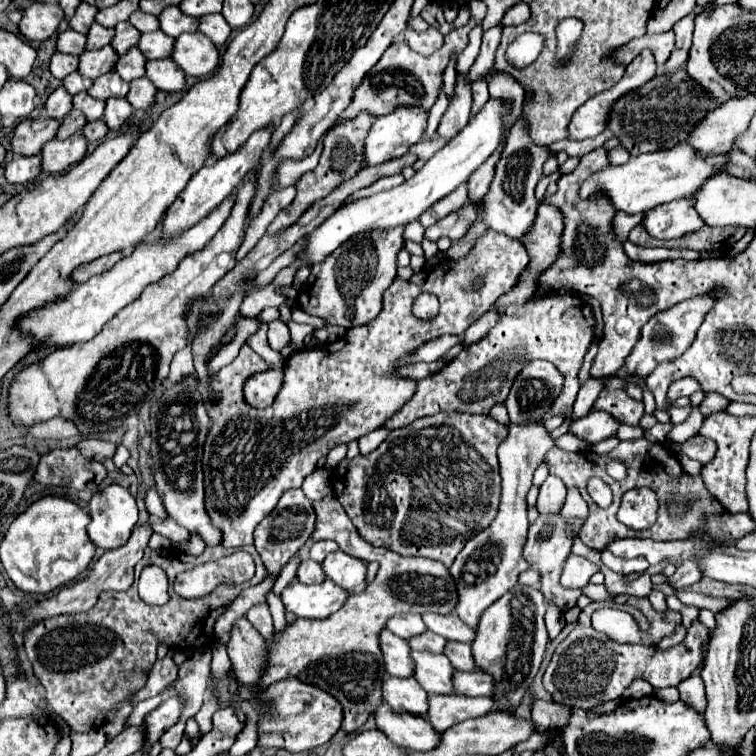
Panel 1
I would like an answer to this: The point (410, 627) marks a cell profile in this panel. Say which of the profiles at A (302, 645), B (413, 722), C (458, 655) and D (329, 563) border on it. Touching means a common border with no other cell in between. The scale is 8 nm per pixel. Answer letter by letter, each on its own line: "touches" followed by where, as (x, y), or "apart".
A: touches (401, 614)
B: apart
C: apart
D: apart

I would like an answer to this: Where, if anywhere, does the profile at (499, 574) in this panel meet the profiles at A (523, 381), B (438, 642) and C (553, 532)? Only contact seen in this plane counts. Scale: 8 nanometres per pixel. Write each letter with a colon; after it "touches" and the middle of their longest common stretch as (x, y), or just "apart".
A: touches (527, 423)
B: apart
C: touches (523, 547)

